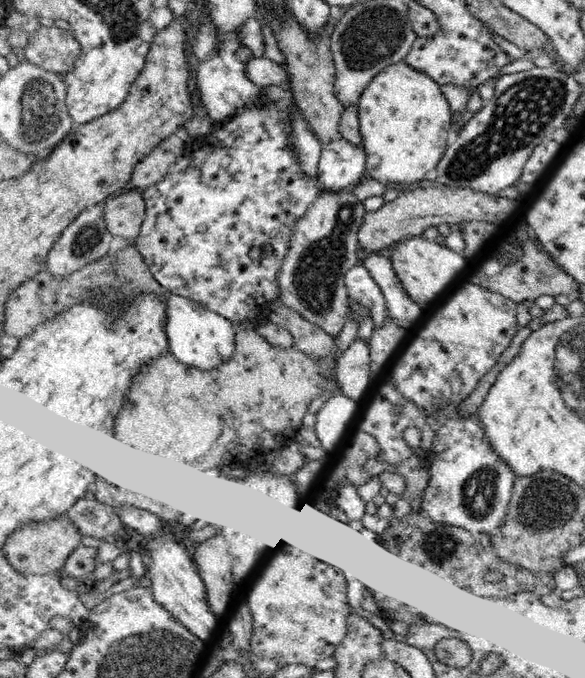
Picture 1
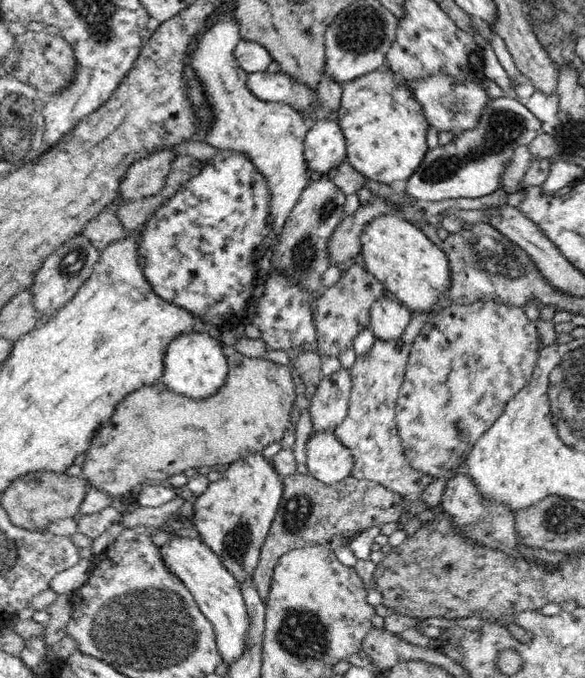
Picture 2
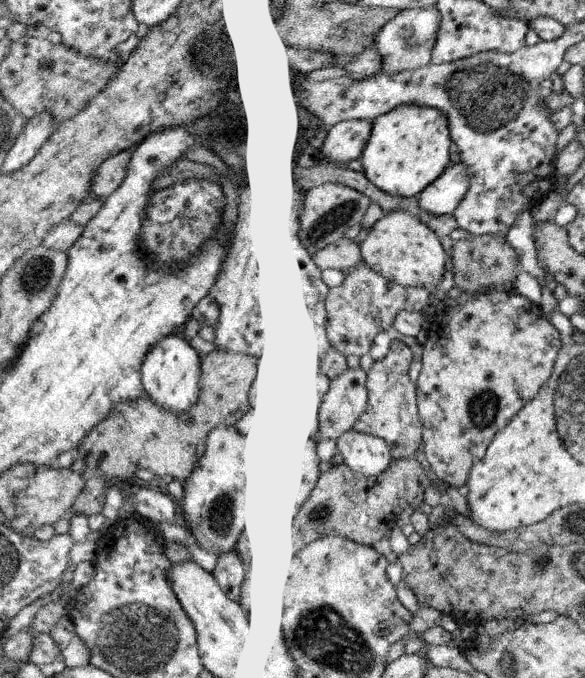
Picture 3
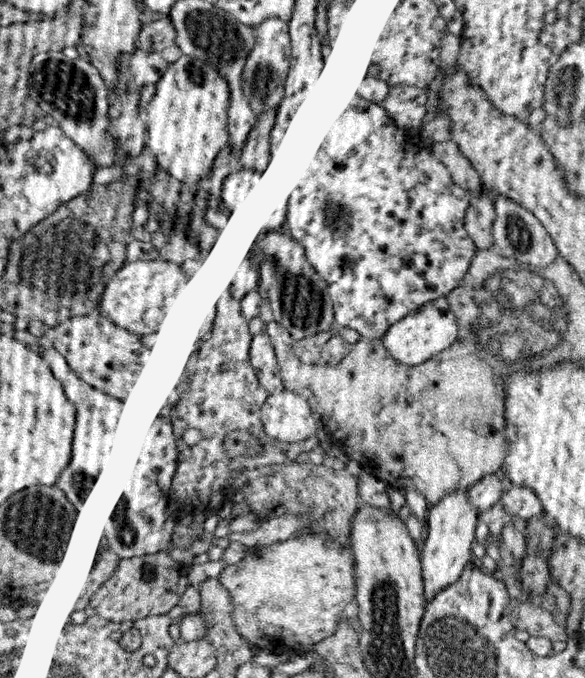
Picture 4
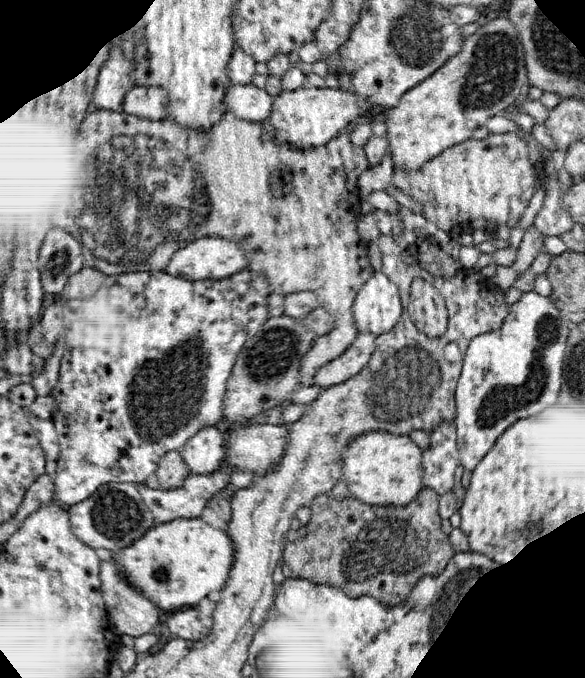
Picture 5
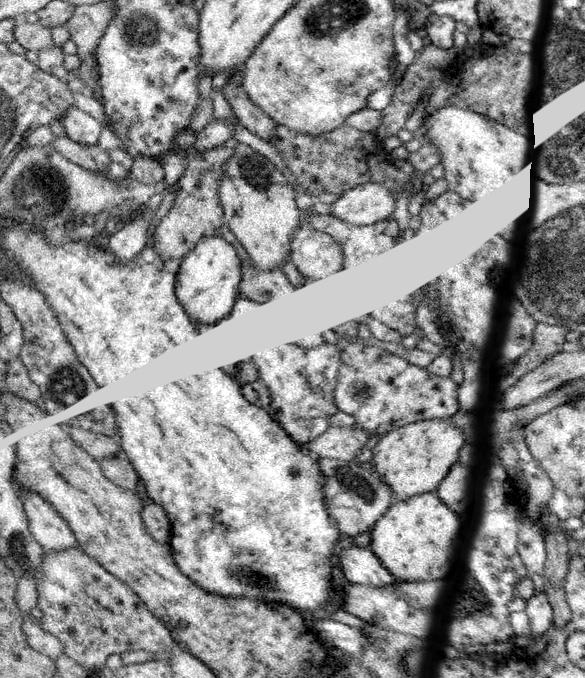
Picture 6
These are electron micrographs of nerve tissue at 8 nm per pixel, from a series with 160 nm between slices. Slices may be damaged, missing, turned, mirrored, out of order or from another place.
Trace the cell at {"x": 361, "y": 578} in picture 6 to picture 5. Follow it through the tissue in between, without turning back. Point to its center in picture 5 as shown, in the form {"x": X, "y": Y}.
{"x": 201, "y": 456}

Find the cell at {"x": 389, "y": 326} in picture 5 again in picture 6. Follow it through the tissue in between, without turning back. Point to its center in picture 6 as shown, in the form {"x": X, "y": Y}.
{"x": 367, "y": 203}

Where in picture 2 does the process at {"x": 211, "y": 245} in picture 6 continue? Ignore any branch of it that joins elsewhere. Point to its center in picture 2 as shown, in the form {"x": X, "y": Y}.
{"x": 196, "y": 364}

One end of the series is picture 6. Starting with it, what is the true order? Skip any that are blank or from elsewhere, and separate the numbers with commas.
6, 3, 2, 1, 4, 5

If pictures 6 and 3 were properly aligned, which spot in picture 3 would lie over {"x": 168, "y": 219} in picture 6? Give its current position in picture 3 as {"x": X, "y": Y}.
{"x": 146, "y": 451}

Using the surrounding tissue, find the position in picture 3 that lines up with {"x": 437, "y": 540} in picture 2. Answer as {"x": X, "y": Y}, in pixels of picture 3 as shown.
{"x": 454, "y": 537}

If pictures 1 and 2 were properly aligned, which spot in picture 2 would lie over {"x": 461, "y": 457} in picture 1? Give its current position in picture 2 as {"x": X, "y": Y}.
{"x": 463, "y": 488}

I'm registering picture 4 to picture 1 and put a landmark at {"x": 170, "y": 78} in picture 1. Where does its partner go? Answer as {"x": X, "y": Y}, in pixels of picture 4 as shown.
{"x": 439, "y": 84}

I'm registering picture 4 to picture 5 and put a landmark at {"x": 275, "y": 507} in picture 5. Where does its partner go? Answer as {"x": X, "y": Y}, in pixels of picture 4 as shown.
{"x": 172, "y": 217}

